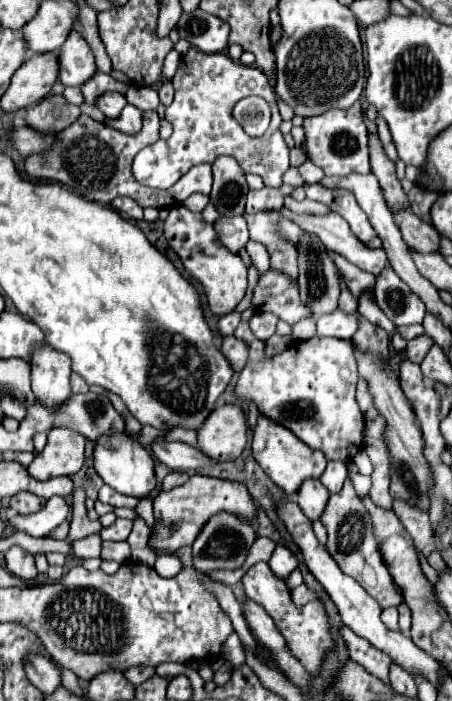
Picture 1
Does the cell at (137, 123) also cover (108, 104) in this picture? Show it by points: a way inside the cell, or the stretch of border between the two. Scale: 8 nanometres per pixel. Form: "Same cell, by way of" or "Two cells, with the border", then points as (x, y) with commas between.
Two cells, with the border (107, 119), (116, 120), (117, 118), (120, 118), (121, 112), (125, 109), (125, 106), (127, 106), (128, 103)

